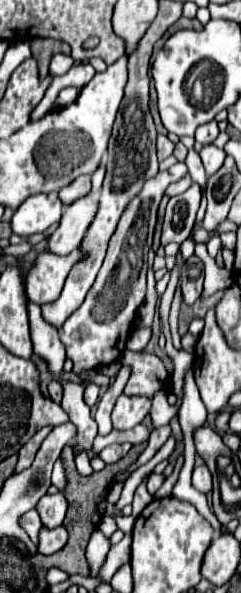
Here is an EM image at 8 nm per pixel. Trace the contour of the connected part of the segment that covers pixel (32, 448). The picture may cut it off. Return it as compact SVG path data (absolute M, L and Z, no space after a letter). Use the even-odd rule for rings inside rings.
M44 427L44 429L40 429L22 449L20 449L20 459L18 459L18 465L16 465L16 471L22 471L22 469L28 469L30 465L32 465L32 461L34 461L34 455L36 455L36 451L40 449L40 445L42 445L42 441L46 439L46 435L50 433L52 429L50 427Z

